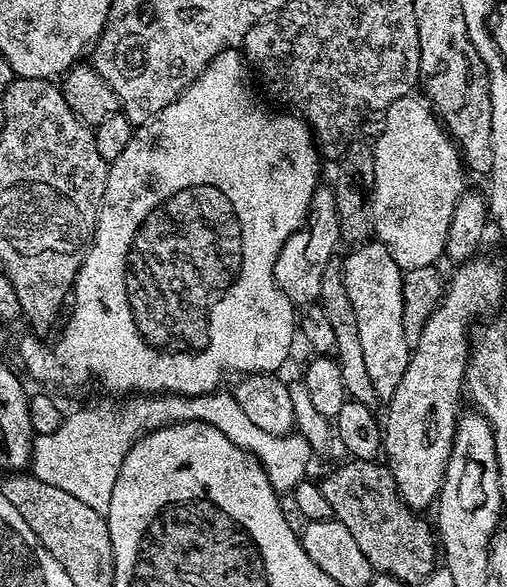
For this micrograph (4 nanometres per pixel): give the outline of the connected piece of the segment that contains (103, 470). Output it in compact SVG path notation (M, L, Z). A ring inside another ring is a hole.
M218 389L214 392L165 392L155 395L132 393L124 401L102 401L96 407L68 413L61 425L48 434L36 435L32 443L31 474L46 485L57 486L85 502L90 509L107 516L110 496L126 453L144 435L170 424L204 422L217 428L230 441L244 450L251 448L252 428L246 413L236 405L231 393Z

